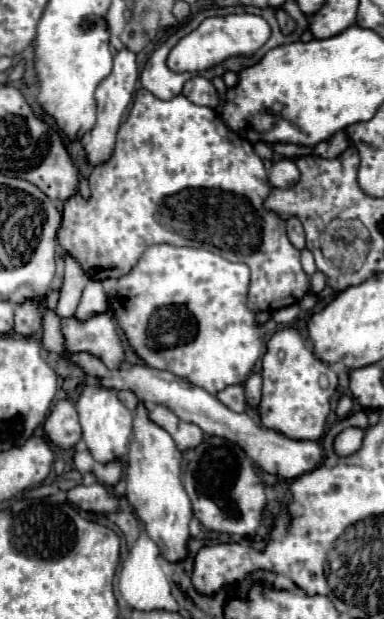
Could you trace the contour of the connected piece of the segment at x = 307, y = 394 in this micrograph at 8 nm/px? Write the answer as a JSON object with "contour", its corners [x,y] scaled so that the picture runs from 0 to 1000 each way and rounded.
{"contour":[[[742,528],[711,538],[685,574],[685,645],[674,674],[690,690],[742,700],[763,709],[831,712],[841,706],[846,677],[862,664],[862,641],[878,628],[878,606],[857,586],[836,583],[794,554],[768,528]]]}

